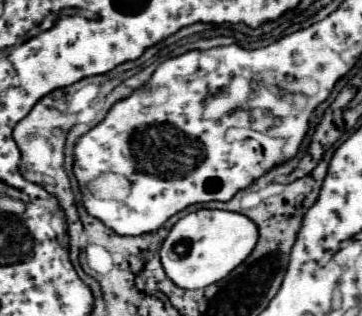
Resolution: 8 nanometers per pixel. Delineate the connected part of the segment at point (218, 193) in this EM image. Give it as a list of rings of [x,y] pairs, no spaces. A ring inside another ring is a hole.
[[[187,51],[163,61],[143,89],[137,89],[129,97],[117,101],[99,125],[75,141],[73,173],[83,195],[83,205],[91,217],[99,219],[117,235],[143,235],[157,231],[171,215],[193,203],[229,201],[237,191],[249,187],[271,167],[271,161],[267,161],[265,149],[259,141],[249,138],[229,143],[225,141],[227,129],[221,121],[203,121],[203,95],[197,91],[195,83],[187,79],[199,69],[199,57],[201,51]],[[105,171],[121,173],[131,181],[131,193],[125,201],[103,201],[87,191],[87,183]]]

